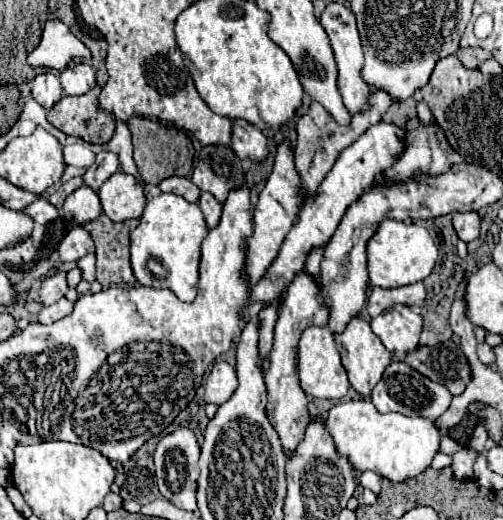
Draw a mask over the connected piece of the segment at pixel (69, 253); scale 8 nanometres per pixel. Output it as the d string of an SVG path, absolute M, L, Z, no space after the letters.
M83 226L71 228L69 234L61 240L61 244L57 248L61 262L75 262L75 260L83 258L85 254L89 254L93 250L95 250L93 240L91 240L89 232Z

